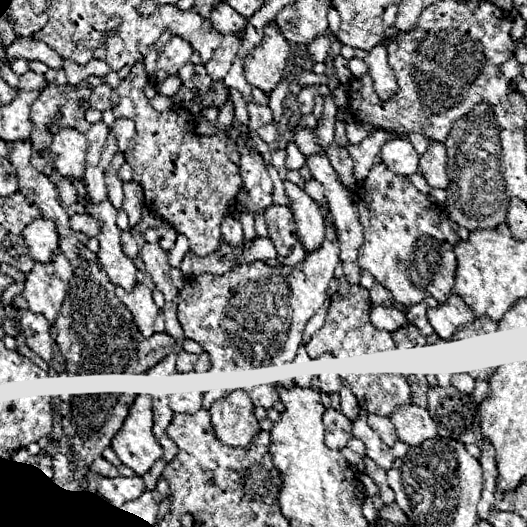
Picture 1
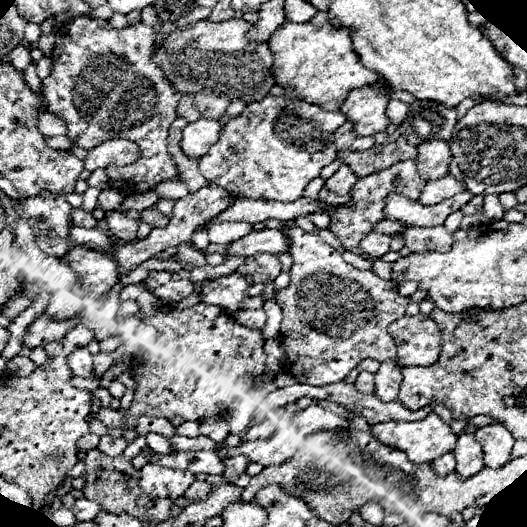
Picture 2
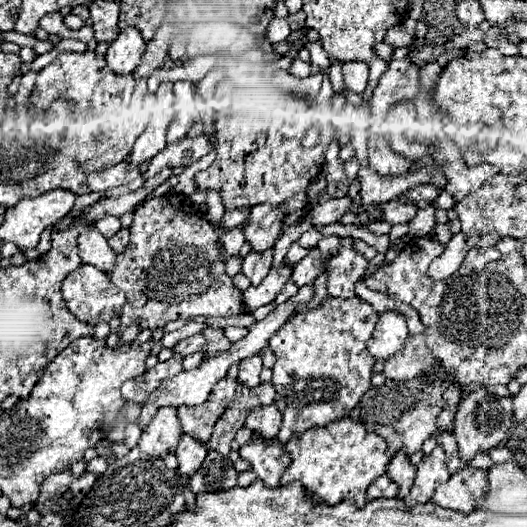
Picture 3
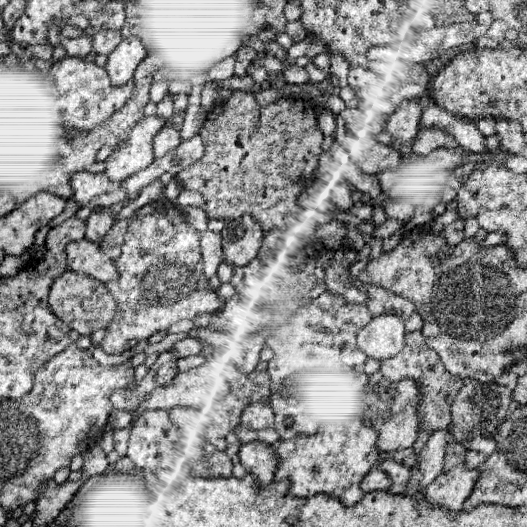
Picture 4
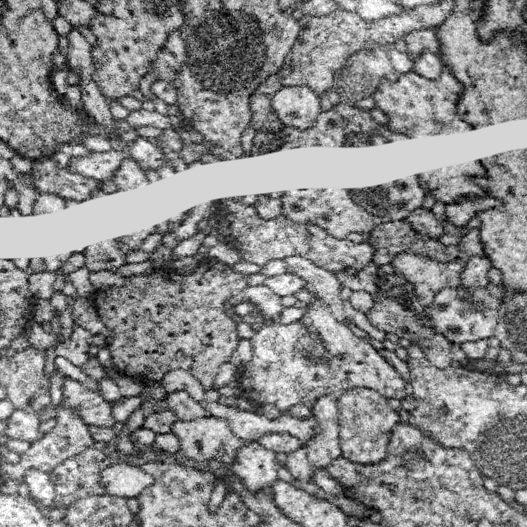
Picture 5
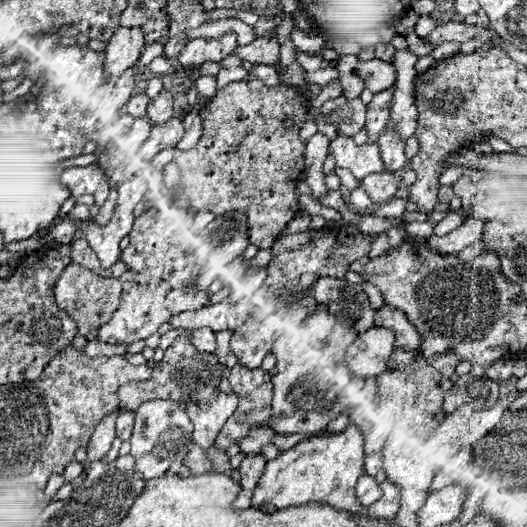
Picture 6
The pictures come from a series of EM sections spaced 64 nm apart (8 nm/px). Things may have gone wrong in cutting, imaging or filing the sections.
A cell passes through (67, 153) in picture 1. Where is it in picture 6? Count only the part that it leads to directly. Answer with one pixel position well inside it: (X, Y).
(194, 55)

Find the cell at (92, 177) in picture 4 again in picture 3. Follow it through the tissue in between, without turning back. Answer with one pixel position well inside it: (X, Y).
(99, 183)

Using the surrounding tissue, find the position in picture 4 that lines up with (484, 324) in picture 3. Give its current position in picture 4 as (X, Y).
(480, 317)

